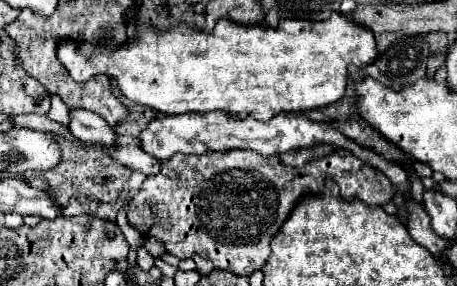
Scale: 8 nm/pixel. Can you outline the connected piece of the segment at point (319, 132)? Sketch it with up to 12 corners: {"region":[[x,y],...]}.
{"region":[[223,112],[157,114],[141,148],[173,154],[247,148],[281,154],[327,142],[373,162],[339,130],[305,114],[271,122]]}

